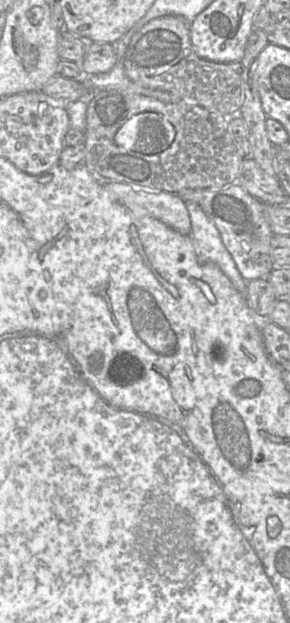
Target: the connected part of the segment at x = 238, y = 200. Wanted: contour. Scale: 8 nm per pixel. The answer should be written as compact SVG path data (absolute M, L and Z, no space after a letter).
M238 184L222 188L182 189L176 193L184 202L198 204L215 224L223 244L246 281L267 278L273 270L270 257L272 231L264 215L264 203Z

